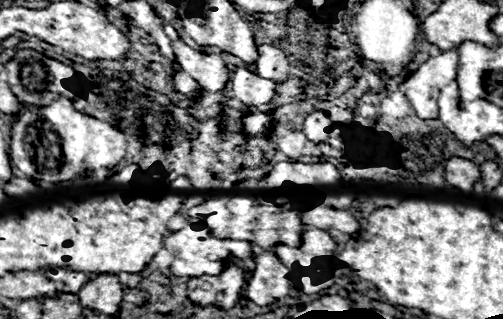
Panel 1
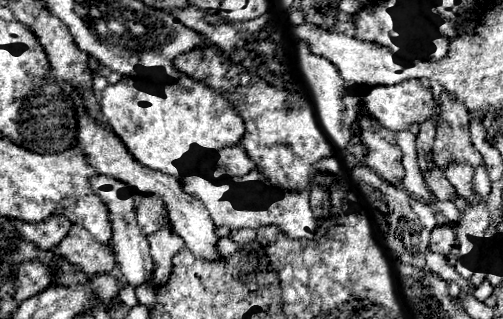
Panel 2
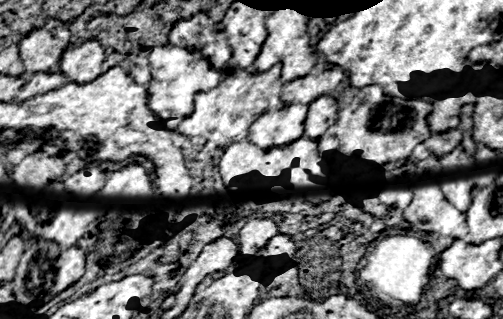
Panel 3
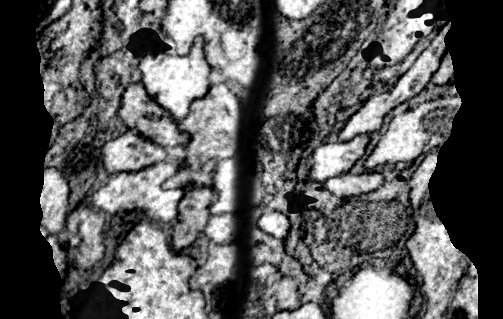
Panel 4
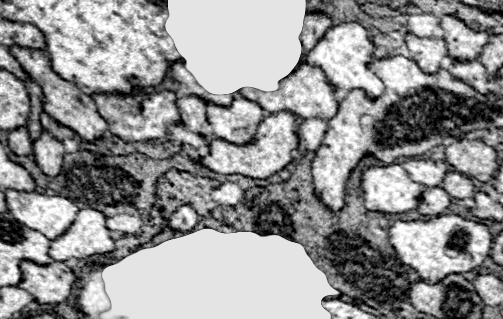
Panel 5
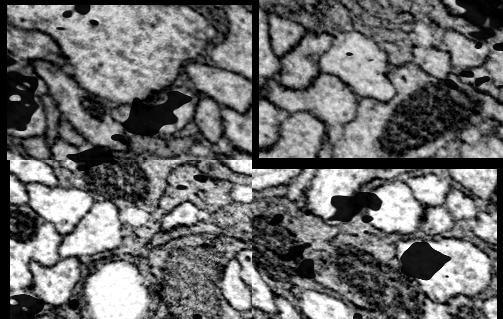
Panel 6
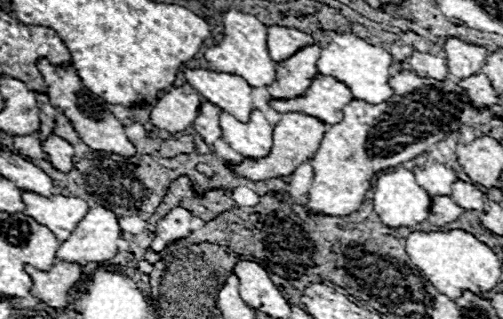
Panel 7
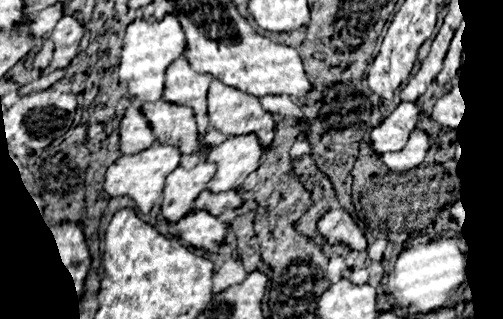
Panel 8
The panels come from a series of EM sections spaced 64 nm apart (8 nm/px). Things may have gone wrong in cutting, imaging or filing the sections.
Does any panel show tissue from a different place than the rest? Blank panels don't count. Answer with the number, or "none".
2

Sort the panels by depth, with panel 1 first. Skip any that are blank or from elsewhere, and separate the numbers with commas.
1, 3, 4, 5, 6, 7, 8

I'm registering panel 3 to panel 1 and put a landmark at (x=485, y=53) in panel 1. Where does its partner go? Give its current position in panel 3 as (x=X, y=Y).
(x=501, y=230)

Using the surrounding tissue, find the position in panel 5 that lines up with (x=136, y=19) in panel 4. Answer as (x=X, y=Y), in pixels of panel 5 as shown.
(x=398, y=23)

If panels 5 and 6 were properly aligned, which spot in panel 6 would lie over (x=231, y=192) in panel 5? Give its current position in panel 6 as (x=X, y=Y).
(x=238, y=189)

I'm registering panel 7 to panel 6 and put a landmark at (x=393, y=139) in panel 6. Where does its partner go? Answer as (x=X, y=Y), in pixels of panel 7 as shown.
(x=381, y=138)

